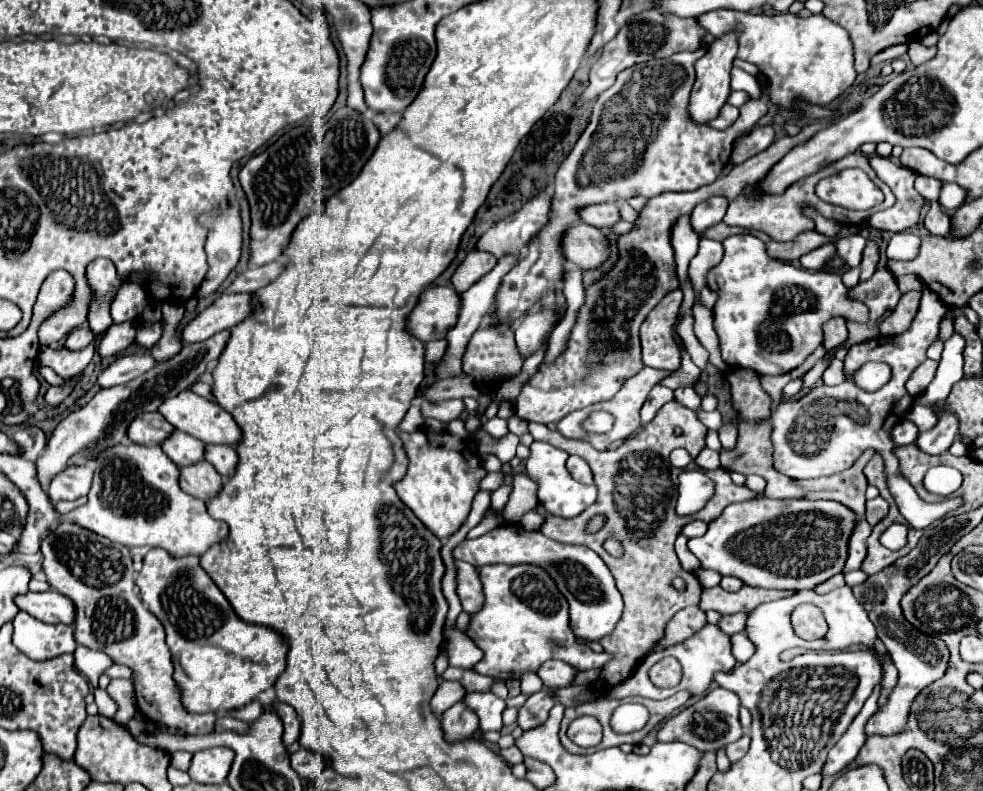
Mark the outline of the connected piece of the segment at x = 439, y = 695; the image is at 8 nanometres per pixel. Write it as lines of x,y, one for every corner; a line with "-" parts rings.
442,681
430,701
430,709
436,717
440,717
448,707
452,707
452,703
458,703
462,697
464,697
464,689
460,683

